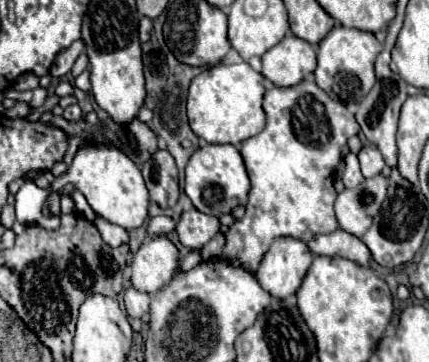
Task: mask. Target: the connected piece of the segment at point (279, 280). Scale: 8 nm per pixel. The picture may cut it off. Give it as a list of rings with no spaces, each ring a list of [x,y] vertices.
[[[280,237],[266,251],[256,279],[274,297],[294,295],[312,263],[310,249],[300,239]]]

